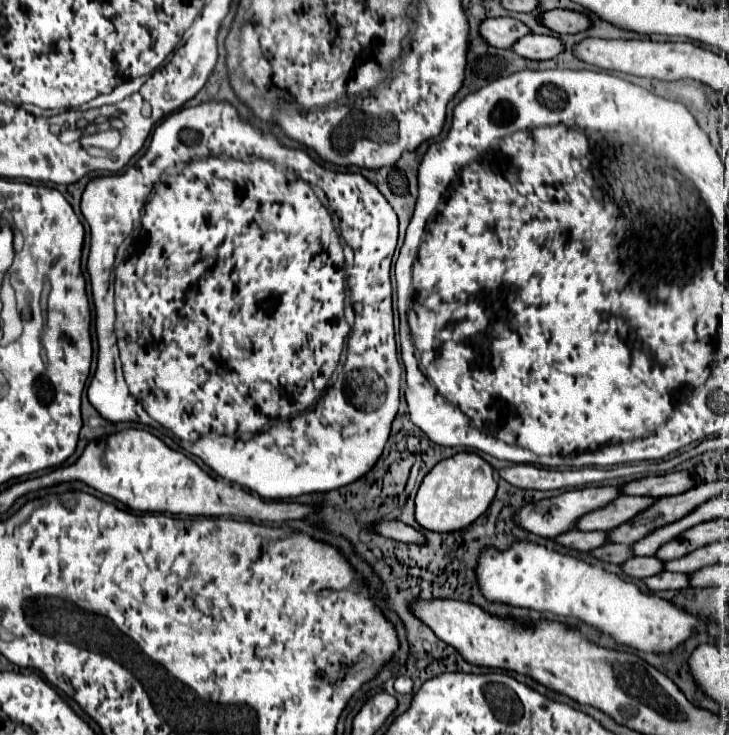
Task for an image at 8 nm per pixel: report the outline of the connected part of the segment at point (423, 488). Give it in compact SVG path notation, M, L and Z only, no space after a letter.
M458 453L440 461L422 481L416 495L416 523L426 531L450 533L468 527L490 505L496 493L492 467L474 453Z

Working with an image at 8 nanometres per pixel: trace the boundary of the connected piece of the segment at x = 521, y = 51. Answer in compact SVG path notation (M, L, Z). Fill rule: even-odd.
M526 35L516 45L512 45L512 51L524 59L552 59L562 51L562 41L552 35Z

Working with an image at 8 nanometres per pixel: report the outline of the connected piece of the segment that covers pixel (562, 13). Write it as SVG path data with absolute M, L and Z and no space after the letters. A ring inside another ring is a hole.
M552 9L552 11L542 11L538 21L548 27L550 31L564 35L564 33L580 33L590 27L590 21L586 15L576 13L576 11L566 11L566 9Z

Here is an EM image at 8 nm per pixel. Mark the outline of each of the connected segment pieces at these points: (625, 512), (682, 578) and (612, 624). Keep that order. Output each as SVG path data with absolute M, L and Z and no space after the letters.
M616 497L614 501L610 501L608 505L580 517L580 521L576 521L576 529L580 531L610 531L616 525L626 523L628 519L632 519L636 513L644 511L646 507L650 507L654 503L654 499L650 497Z
M662 571L662 573L658 573L658 575L646 577L644 583L646 583L646 587L648 587L650 591L684 589L684 587L688 587L688 575L684 575L684 573L668 573L668 571Z
M516 543L504 553L486 549L480 557L476 577L484 597L490 601L576 617L598 627L602 633L610 633L620 645L640 651L668 653L678 643L686 641L694 629L702 627L698 619L672 603L654 595L644 595L636 585L602 571L598 565L588 565L586 561L564 557L532 543Z

